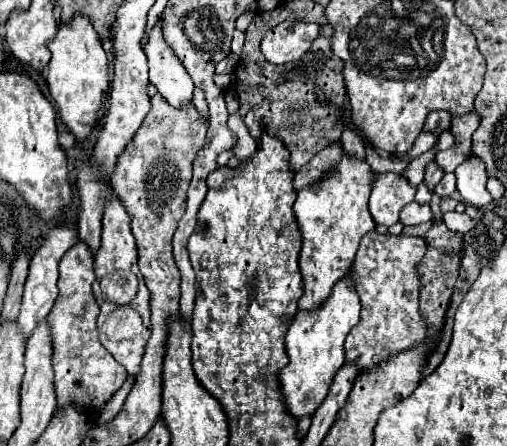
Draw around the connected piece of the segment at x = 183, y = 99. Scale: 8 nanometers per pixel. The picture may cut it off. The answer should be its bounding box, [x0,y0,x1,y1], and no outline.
[144,16,194,108]

